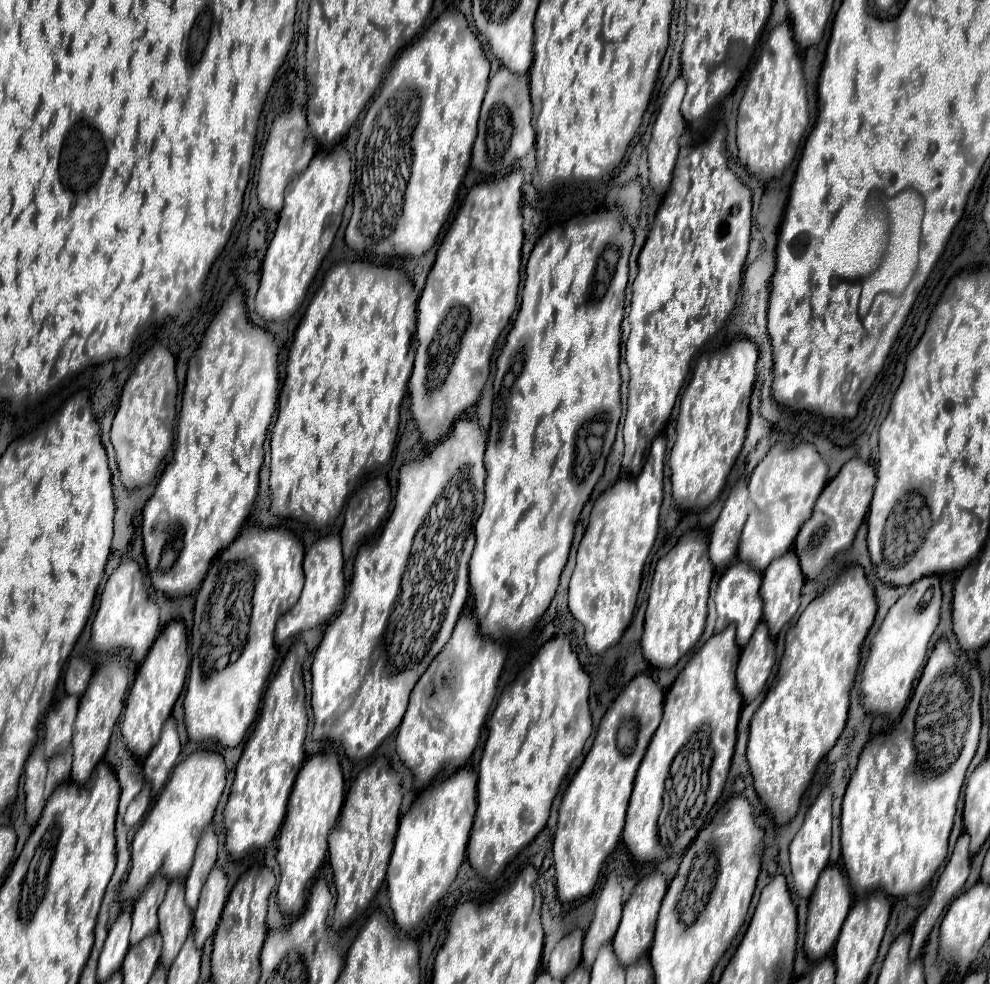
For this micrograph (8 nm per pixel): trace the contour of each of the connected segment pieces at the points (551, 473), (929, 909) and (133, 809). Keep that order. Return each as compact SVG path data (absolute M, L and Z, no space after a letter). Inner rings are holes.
M614 206L596 211L588 215L579 215L571 218L562 226L550 228L540 237L540 242L536 242L528 264L526 264L526 282L522 290L522 304L518 310L512 329L506 336L504 348L497 359L496 378L494 378L494 410L492 410L492 424L490 424L490 436L488 436L488 446L486 446L486 500L482 514L474 526L476 534L476 546L470 558L470 592L474 598L476 606L476 618L480 622L480 630L490 636L490 638L509 638L516 639L526 635L533 629L534 624L540 620L544 610L548 608L550 600L556 594L560 572L568 560L572 536L574 536L574 526L576 520L582 512L582 506L590 498L598 478L602 476L606 458L610 454L618 420L622 414L620 408L620 372L618 372L618 360L620 360L620 322L624 316L624 290L628 284L628 256L634 244L634 232L630 224L626 224L624 212ZM496 390L498 390L498 428L496 428ZM582 426L582 436L576 436Z
M964 832L956 846L954 852L944 868L944 872L938 878L936 890L928 902L928 906L924 908L924 912L916 918L916 924L912 928L912 950L910 950L910 958L914 960L920 952L922 946L932 930L932 926L936 924L936 920L940 918L942 910L954 900L954 896L962 890L966 878L968 878L968 870L970 870L970 852L968 852L968 834Z
M146 784L142 788L142 792L130 802L130 806L126 810L126 816L124 816L126 828L132 828L134 824L138 824L144 818L144 812L148 810L148 804L150 804L150 784Z

